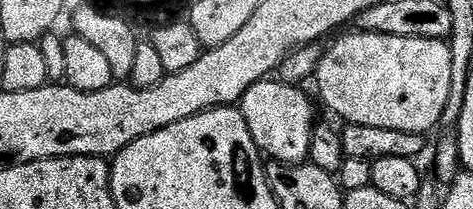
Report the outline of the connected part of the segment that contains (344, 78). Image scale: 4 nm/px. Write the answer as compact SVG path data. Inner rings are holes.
M352 31L323 50L314 74L327 107L343 122L425 134L435 130L448 101L452 55L445 40Z

